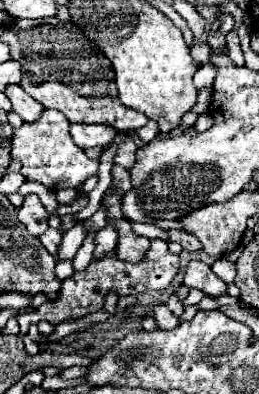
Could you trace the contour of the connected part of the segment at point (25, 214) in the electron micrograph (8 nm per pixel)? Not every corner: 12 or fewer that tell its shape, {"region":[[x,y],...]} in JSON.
{"region":[[37,194],[25,196],[19,222],[33,236],[49,224],[49,212]]}

